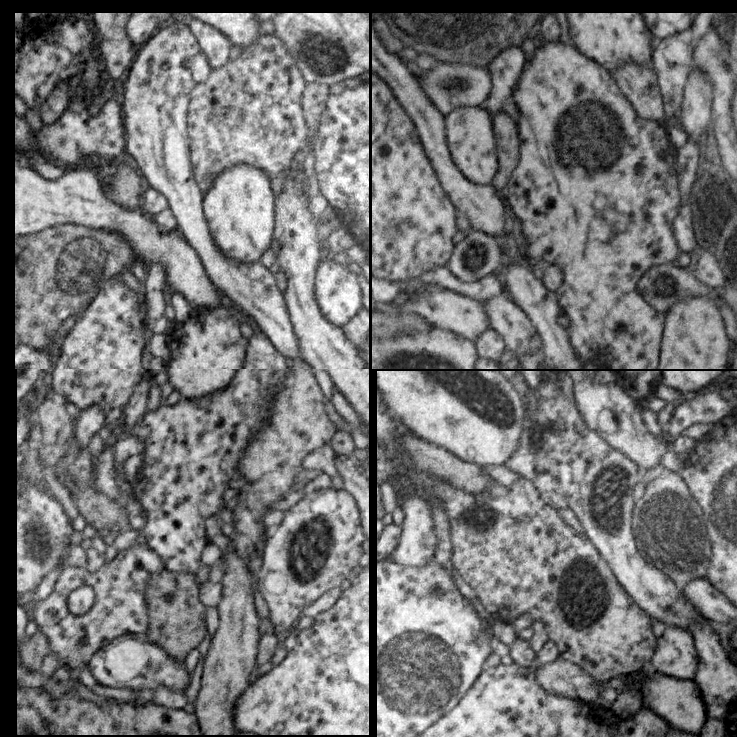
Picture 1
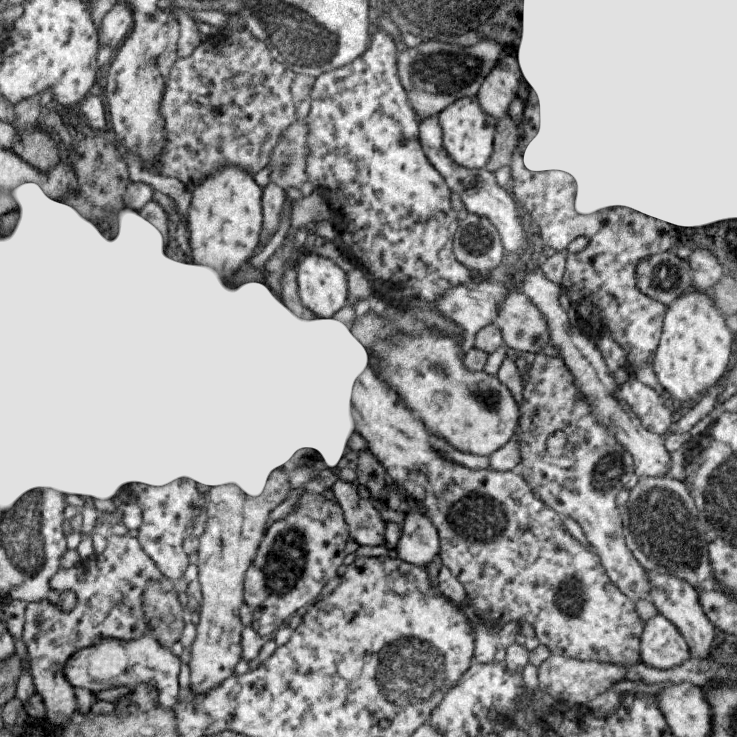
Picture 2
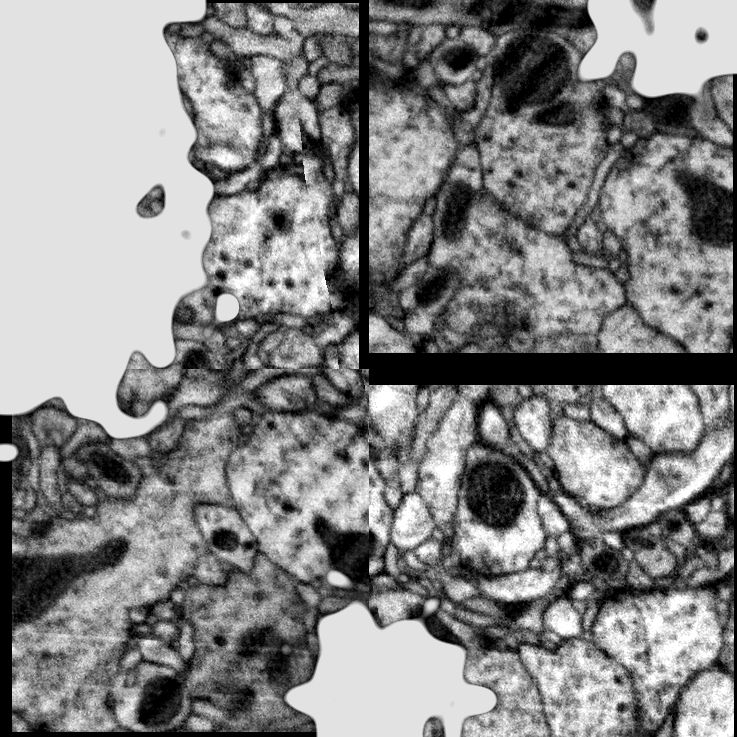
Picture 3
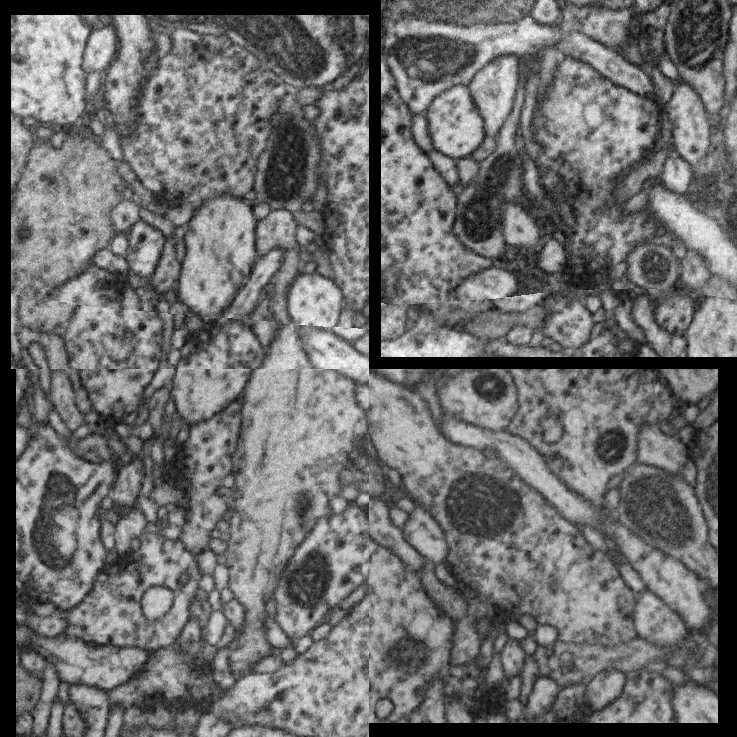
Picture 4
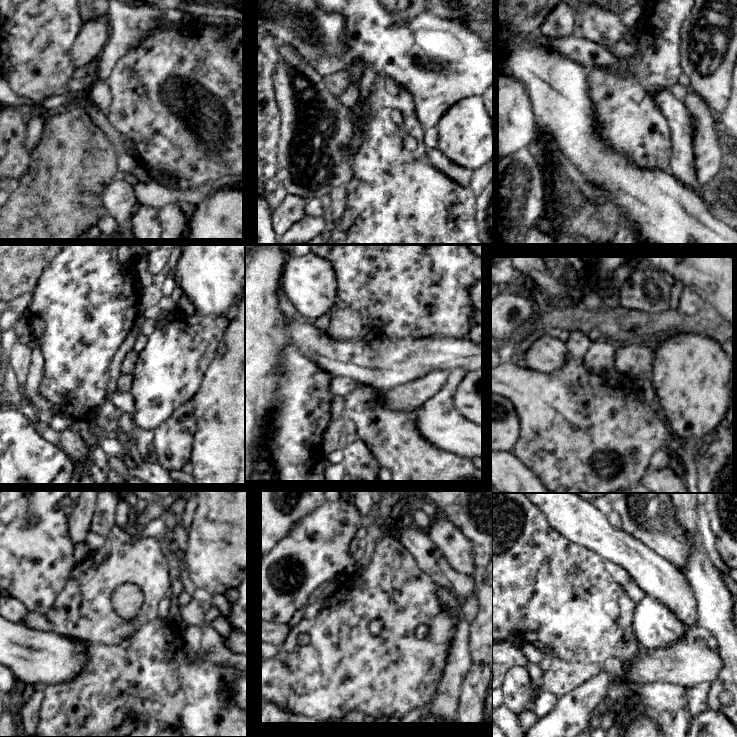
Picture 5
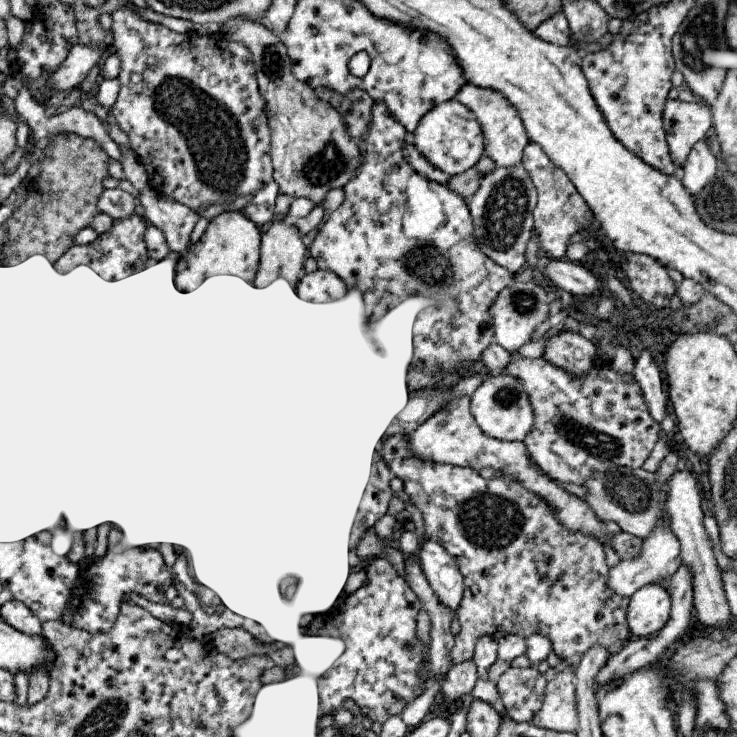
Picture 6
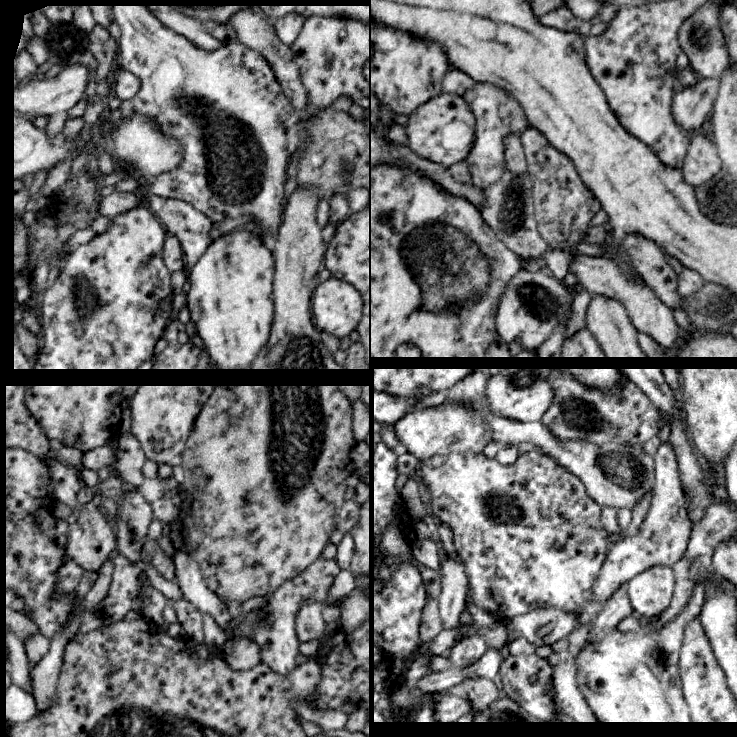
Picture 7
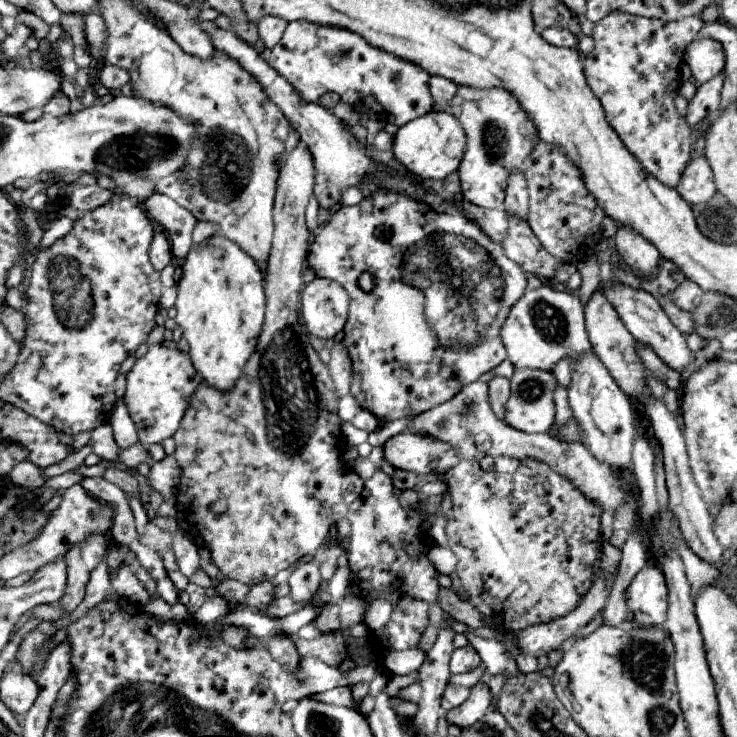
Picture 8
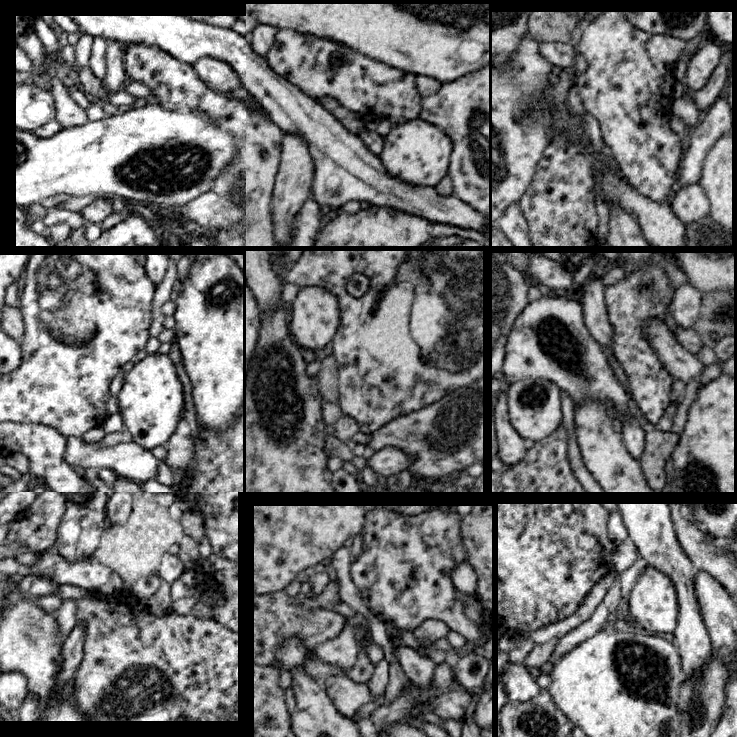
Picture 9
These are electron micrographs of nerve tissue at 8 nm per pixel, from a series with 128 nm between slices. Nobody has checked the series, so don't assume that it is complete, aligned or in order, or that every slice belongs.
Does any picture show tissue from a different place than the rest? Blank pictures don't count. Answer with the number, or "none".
3

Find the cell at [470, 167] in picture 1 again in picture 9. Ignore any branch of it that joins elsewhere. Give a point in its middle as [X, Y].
[417, 154]

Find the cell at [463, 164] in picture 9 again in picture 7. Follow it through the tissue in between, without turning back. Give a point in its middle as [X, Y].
[497, 113]

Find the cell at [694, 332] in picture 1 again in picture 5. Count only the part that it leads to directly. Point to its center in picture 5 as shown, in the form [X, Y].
[691, 375]

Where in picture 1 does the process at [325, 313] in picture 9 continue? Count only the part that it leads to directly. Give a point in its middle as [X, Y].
[337, 287]

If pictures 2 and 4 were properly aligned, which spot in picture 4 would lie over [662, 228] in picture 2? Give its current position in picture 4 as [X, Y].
[657, 215]

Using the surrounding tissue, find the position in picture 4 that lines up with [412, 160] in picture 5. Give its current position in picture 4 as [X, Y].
[395, 150]

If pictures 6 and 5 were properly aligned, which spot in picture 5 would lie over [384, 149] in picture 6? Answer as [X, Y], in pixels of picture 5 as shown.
[396, 146]

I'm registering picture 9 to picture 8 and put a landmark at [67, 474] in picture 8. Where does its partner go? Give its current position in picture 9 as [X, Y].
[64, 482]

